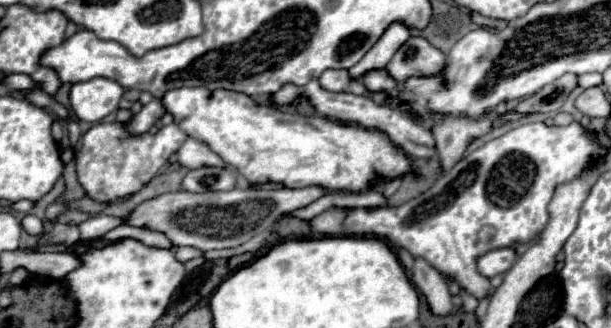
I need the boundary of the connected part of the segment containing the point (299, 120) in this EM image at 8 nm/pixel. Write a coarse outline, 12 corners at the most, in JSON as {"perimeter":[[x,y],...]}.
{"perimeter":[[229,90],[165,112],[251,184],[363,192],[411,170],[383,132]]}

